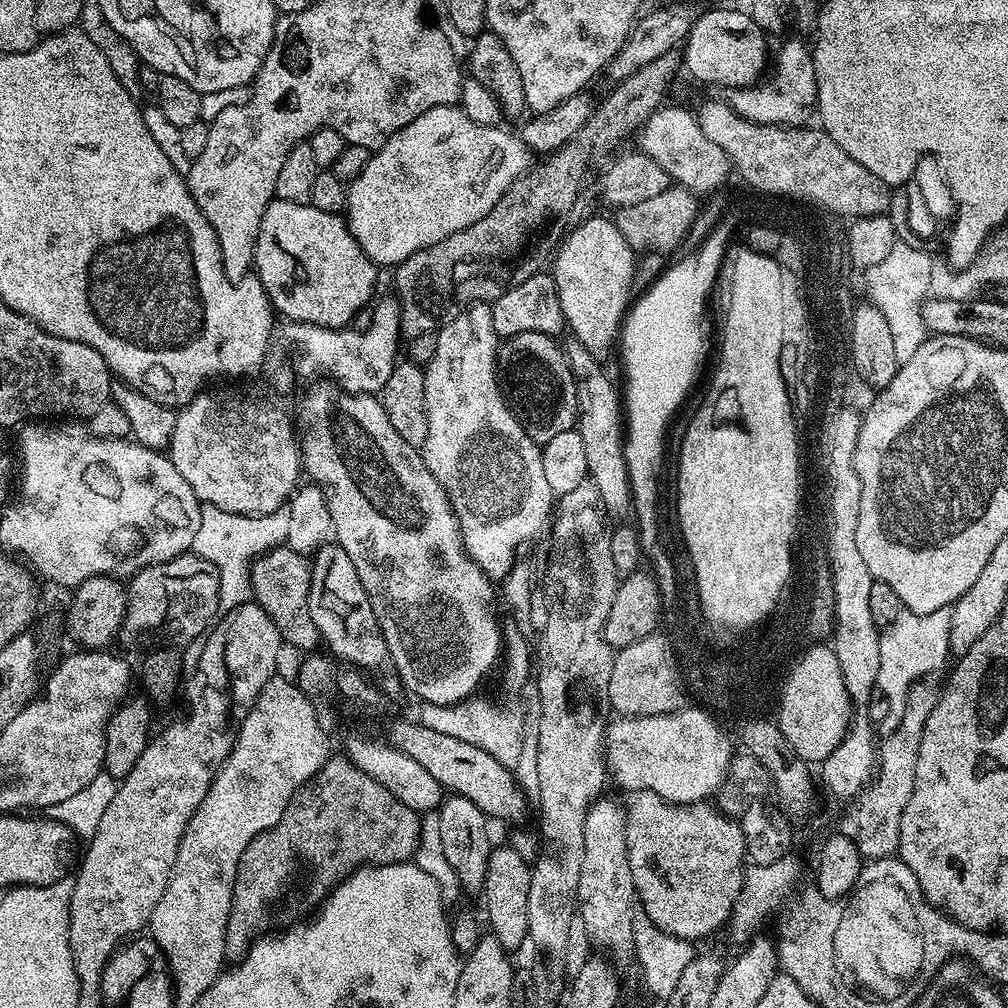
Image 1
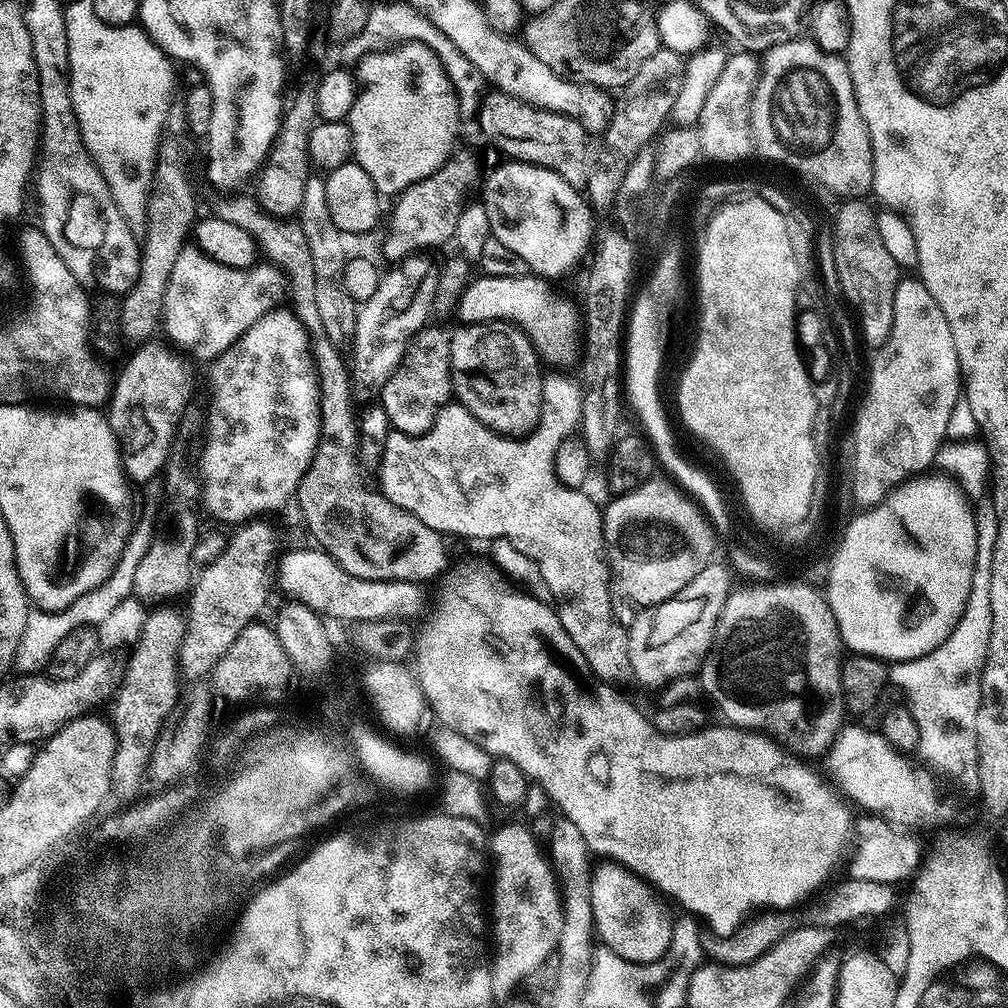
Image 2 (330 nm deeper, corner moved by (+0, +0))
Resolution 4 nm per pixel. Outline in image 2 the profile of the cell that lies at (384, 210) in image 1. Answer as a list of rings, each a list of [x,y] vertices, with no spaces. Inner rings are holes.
[[[194,244],[182,246],[169,276],[162,328],[180,346],[210,362],[227,352],[250,325],[287,297],[286,275],[279,265],[258,262],[248,268],[228,267],[210,259]]]

